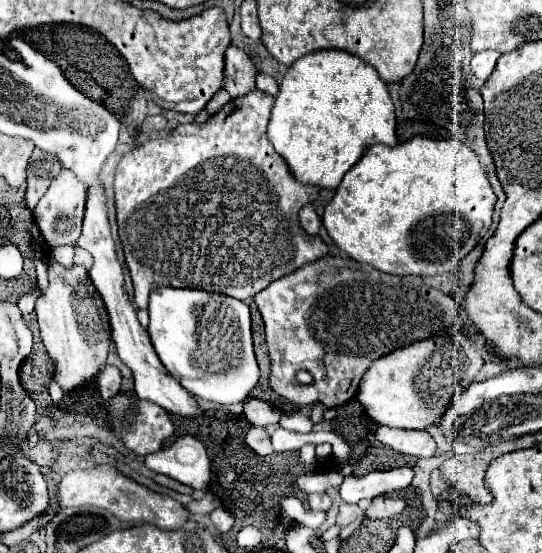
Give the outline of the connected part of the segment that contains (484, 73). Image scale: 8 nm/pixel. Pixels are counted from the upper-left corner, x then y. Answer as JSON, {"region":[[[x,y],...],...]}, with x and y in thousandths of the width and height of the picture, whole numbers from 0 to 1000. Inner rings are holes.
{"region":[[[895,90],[895,94],[884,94],[869,105],[869,127],[873,134],[884,141],[884,145],[899,145],[913,123],[913,112],[917,112],[921,98],[913,90]]]}

